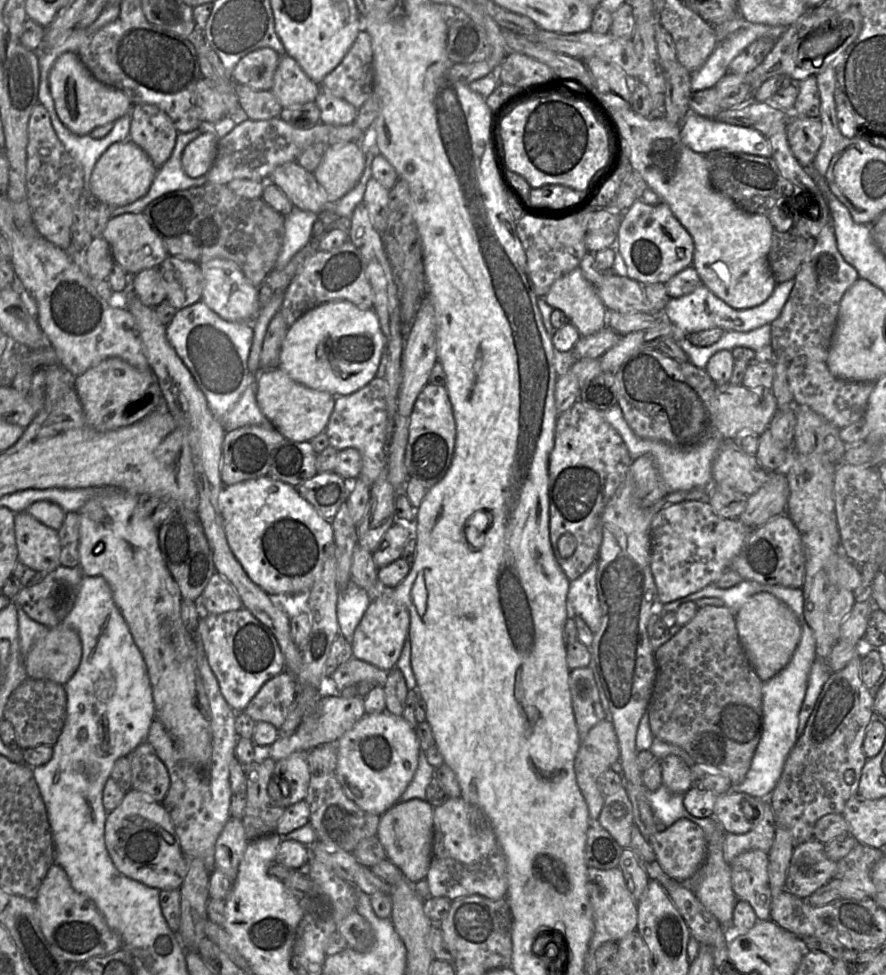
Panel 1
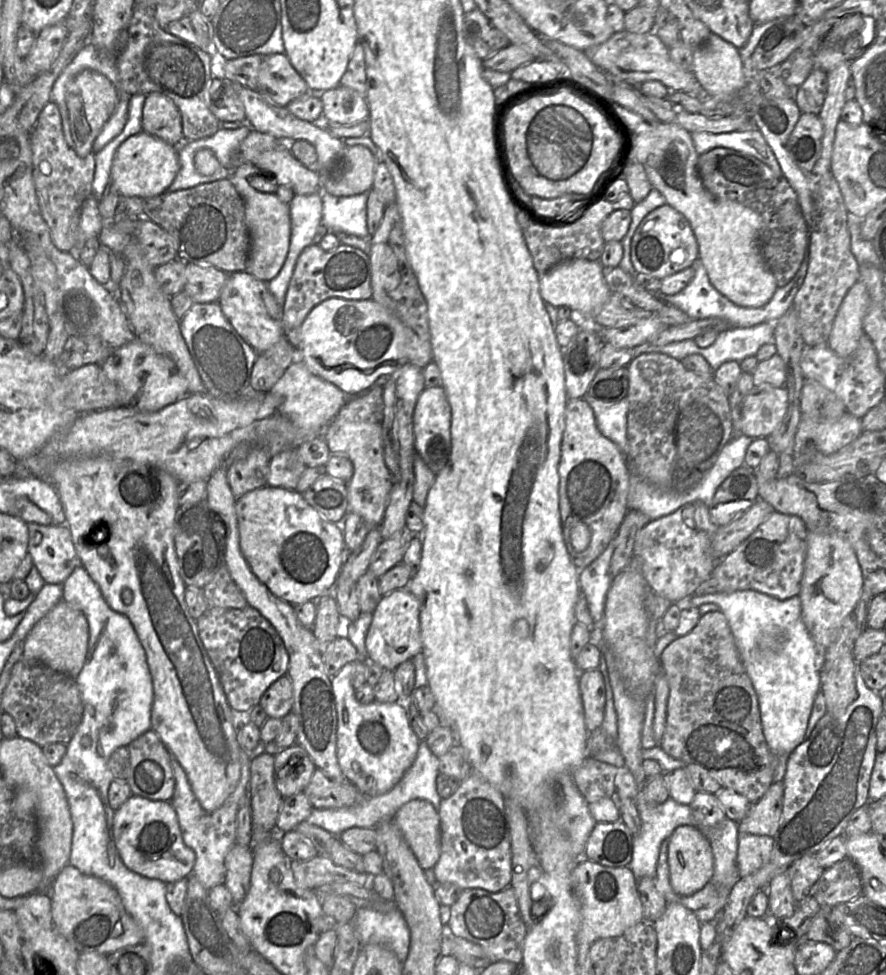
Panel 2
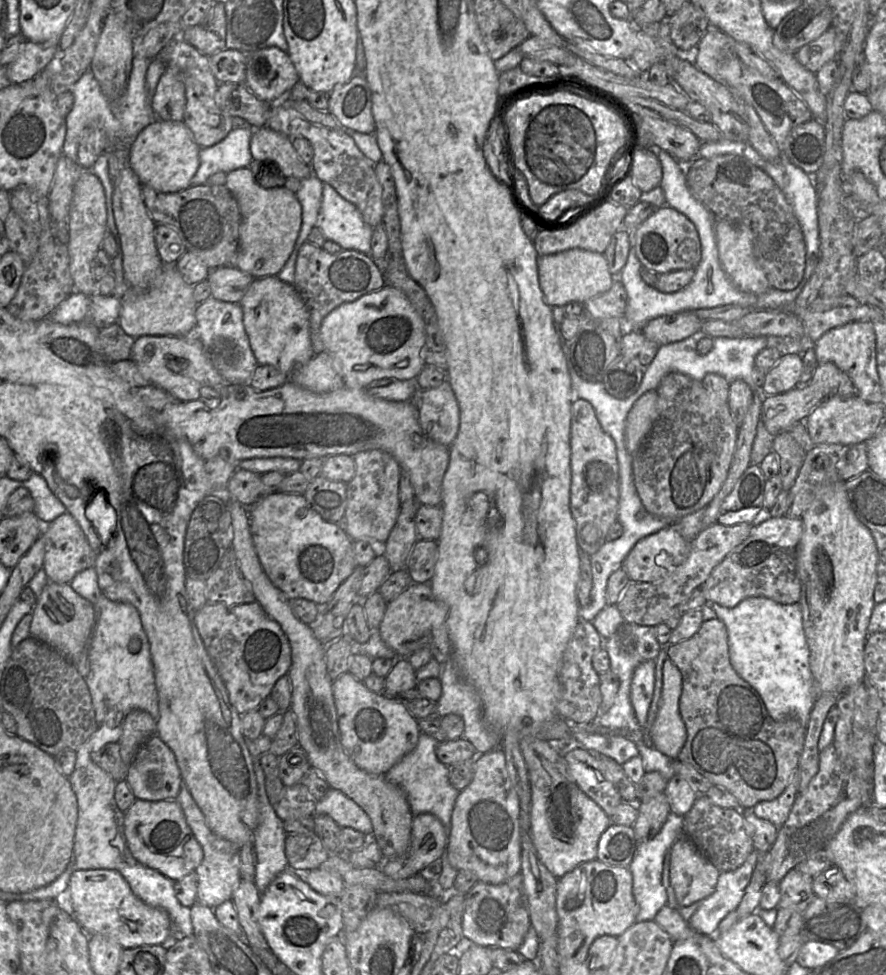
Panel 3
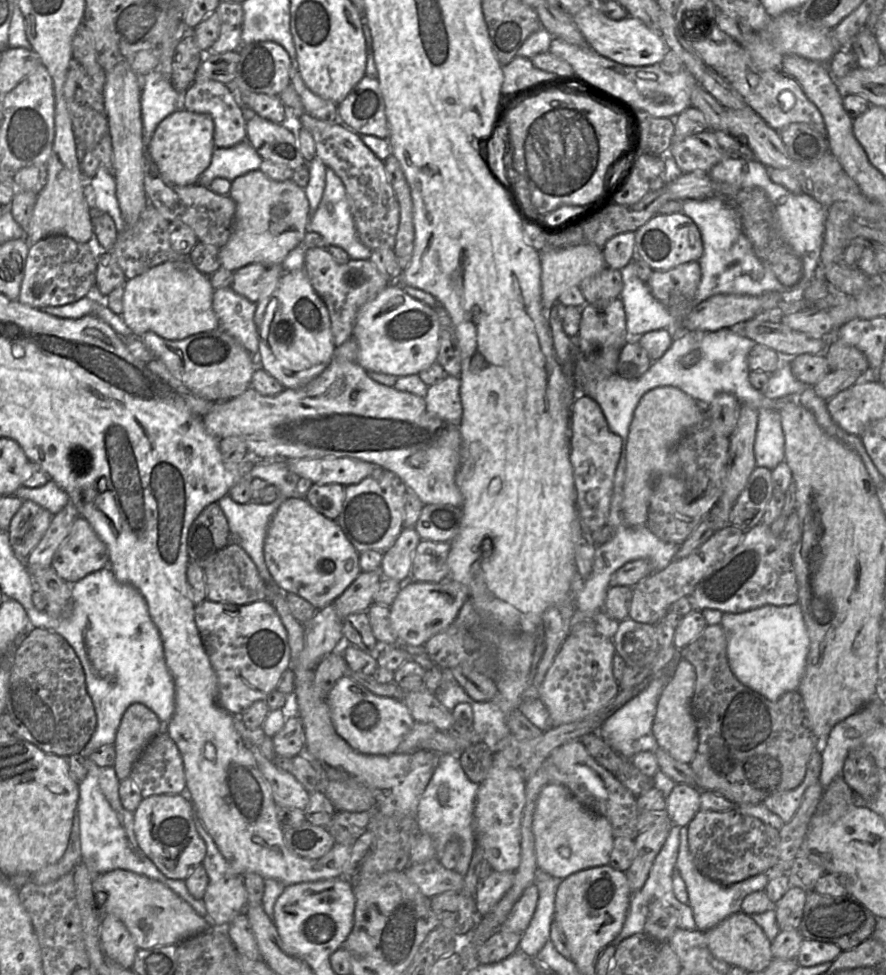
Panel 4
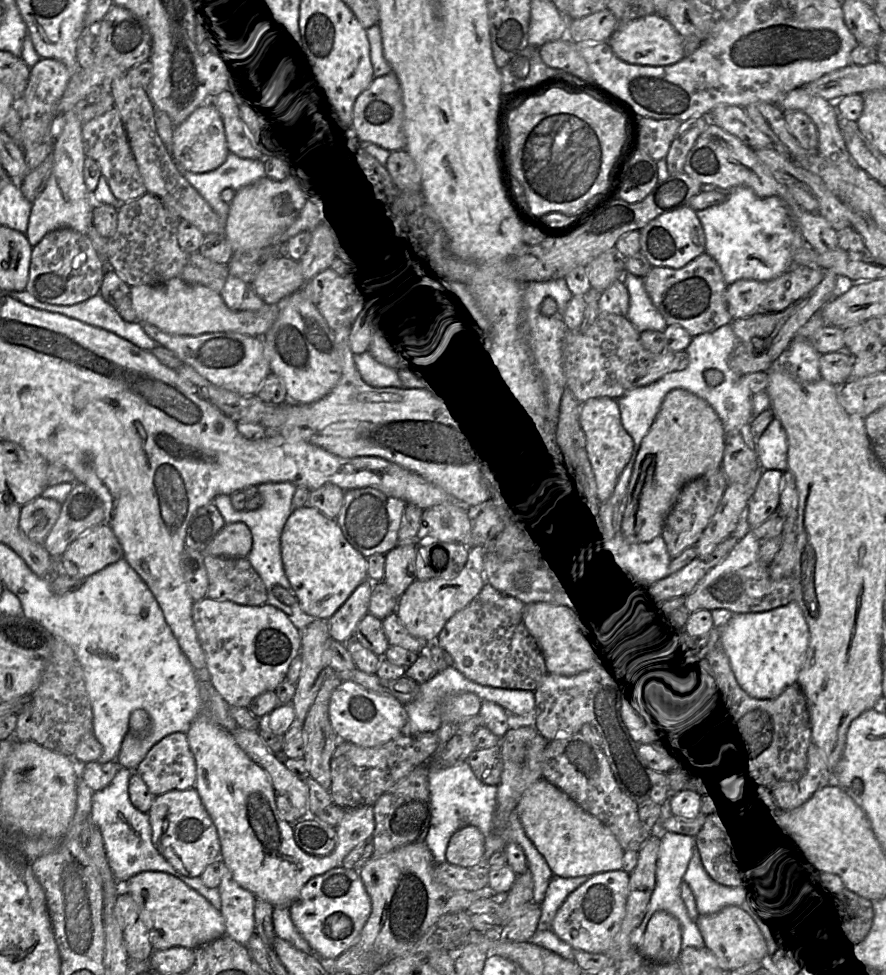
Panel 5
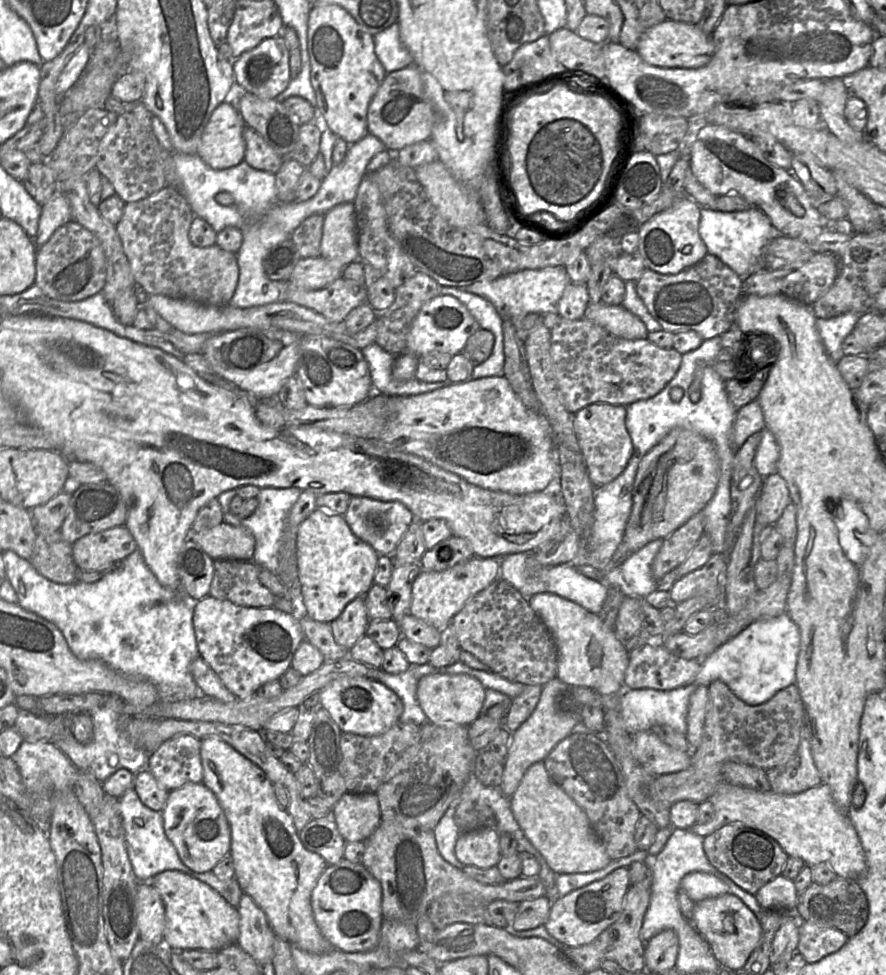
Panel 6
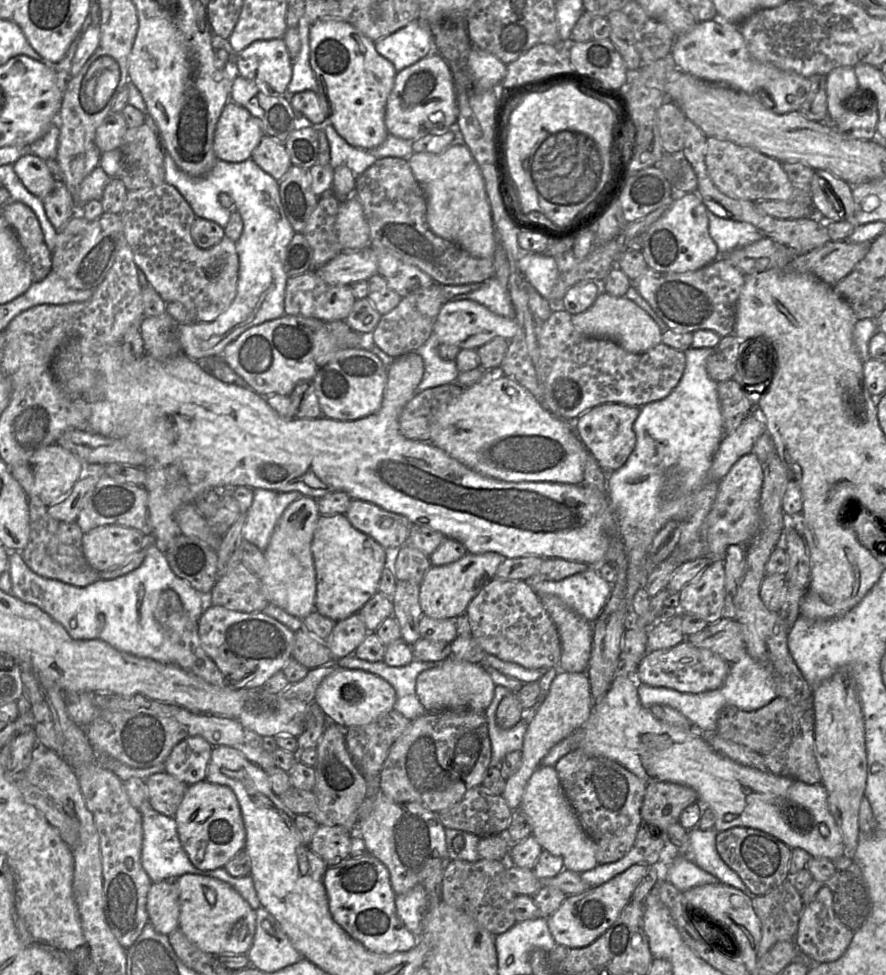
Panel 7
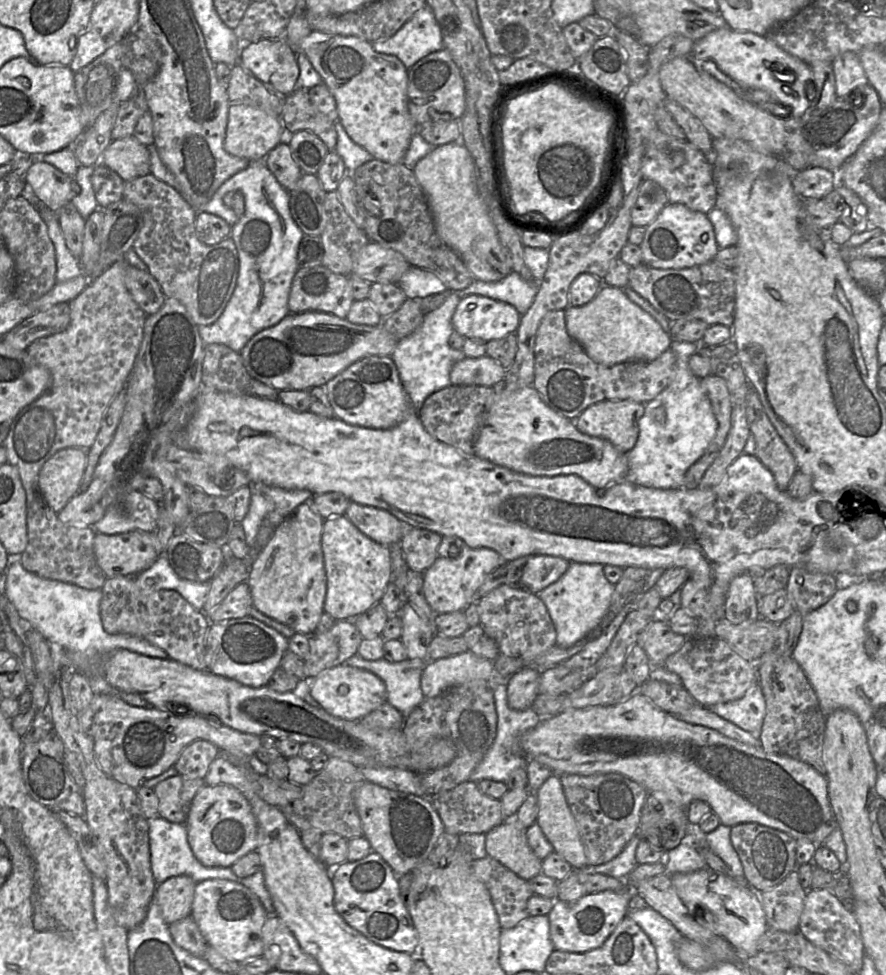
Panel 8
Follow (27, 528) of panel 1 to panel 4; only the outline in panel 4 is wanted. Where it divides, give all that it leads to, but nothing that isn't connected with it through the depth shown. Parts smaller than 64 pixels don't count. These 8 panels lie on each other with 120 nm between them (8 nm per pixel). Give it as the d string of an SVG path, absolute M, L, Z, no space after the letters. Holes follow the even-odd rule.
M78 517L74 521L69 535L55 552L51 567L66 583L73 584L92 572L109 567L108 548L90 523L82 517Z

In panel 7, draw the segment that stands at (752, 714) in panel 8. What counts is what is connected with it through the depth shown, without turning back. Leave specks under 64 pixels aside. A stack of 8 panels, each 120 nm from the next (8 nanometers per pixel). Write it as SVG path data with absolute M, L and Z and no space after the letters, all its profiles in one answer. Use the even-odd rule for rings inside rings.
M748 653L729 664L729 673L718 689L695 694L638 683L639 700L645 708L650 708L654 704L669 705L680 711L700 730L715 732L719 713L725 706L733 705L749 712L766 706L777 697L774 677L768 666L757 662Z

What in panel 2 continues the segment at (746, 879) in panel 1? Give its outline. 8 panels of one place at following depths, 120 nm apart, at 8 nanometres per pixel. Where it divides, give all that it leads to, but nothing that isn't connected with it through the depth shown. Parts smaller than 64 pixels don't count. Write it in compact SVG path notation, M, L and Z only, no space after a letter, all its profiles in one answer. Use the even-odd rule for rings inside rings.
M739 834L737 867L741 878L755 873L768 863L773 845L774 837L771 836Z

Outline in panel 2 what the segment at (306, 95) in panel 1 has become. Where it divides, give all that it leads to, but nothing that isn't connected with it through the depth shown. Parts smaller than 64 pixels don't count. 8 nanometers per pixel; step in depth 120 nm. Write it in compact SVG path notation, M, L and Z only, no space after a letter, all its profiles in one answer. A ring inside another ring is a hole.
M285 53L263 56L258 72L257 91L282 107L311 92Z

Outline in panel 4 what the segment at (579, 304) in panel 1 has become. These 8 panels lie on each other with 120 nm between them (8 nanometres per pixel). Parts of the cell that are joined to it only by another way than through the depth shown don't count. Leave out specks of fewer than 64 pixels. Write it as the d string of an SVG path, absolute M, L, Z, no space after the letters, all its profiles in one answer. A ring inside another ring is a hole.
M579 244L562 249L546 248L541 251L542 303L545 310L553 307L564 291L581 286L585 280L607 267L603 249L592 244Z

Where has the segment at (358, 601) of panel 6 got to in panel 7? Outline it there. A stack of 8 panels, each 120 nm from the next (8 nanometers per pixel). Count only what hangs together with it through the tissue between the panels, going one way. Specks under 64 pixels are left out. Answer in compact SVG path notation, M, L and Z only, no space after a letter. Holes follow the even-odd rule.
M359 613L335 623L332 633L324 642L332 653L333 660L354 655L368 630Z

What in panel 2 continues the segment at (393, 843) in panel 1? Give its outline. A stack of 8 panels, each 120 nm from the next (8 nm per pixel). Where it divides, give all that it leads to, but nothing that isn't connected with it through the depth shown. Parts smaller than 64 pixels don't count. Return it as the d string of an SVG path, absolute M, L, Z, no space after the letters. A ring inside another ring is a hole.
M424 799L405 803L393 816L421 868L434 868L440 857L441 825L437 809Z

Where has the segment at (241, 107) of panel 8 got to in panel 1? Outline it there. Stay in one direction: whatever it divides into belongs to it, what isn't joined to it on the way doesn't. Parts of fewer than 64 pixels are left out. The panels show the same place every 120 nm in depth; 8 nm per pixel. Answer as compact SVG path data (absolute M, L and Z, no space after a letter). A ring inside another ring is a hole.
M132 141L115 142L95 164L90 179L91 195L112 208L128 205L147 194L157 171L147 153Z

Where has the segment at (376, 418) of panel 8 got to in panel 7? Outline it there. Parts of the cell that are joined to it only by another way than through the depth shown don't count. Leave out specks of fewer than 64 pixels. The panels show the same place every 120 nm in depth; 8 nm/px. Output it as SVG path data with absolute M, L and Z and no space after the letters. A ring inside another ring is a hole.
M347 348L337 351L312 379L322 416L352 421L375 413L382 406L387 374L388 367L369 350Z

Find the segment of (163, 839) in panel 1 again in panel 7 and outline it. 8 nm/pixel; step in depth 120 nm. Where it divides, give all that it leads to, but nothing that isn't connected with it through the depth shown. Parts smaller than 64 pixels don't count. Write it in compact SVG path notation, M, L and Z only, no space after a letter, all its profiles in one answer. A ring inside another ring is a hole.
M206 780L188 785L174 820L181 845L199 870L222 868L245 846L245 827L235 793L227 786Z

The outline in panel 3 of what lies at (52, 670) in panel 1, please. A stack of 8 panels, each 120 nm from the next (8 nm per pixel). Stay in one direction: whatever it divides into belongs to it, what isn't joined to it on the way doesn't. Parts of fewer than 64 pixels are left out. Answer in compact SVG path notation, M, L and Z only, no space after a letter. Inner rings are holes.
M48 581L31 611L30 636L59 651L75 665L94 623L91 603L78 595L69 584Z

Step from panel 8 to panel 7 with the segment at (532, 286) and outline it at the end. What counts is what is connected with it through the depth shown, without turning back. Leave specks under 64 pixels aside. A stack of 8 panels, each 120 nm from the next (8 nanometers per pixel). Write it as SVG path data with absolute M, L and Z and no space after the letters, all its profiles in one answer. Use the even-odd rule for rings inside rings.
M491 277L481 283L483 284L479 289L456 295L453 300L473 300L484 305L495 314L515 319L515 309L507 286L502 285L496 277Z

